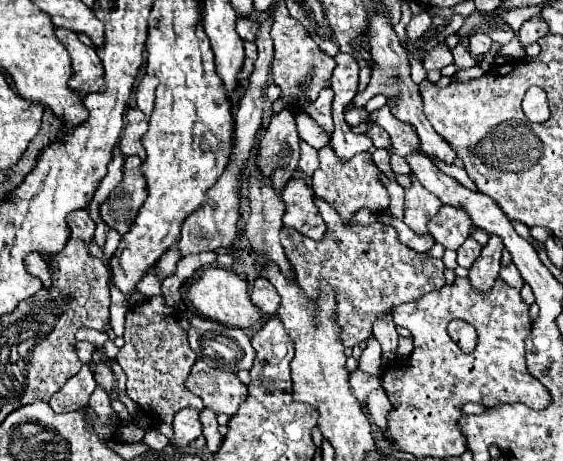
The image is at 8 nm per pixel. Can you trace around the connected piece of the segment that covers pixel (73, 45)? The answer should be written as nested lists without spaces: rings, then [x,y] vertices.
[[[56,29],[58,39],[70,51],[74,63],[74,75],[70,79],[70,87],[80,93],[88,91],[104,91],[104,71],[100,57],[94,47],[86,47],[74,31]]]

